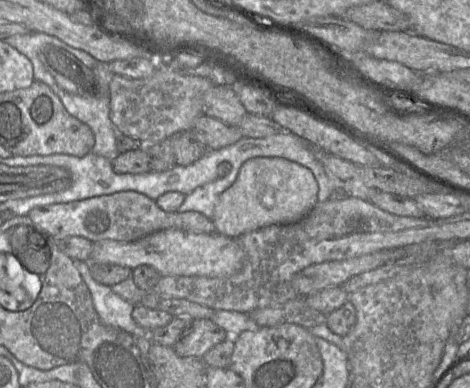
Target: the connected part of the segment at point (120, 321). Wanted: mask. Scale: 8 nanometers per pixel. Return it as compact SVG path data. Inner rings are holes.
M81 260L74 262L91 292L93 305L101 322L133 335L137 327L132 318L135 305L114 293L109 286L96 282L91 275L91 263Z

